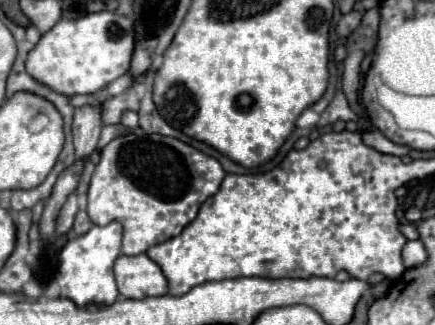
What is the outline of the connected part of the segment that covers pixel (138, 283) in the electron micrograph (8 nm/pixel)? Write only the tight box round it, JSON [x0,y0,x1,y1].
[115,256,167,298]

